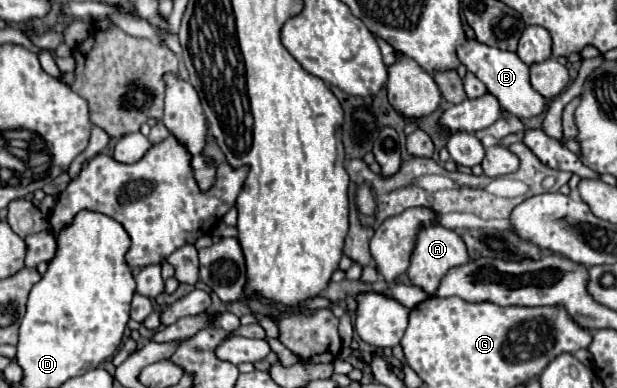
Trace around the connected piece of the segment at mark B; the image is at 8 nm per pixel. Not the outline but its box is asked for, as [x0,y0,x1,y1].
[456,39,546,119]

